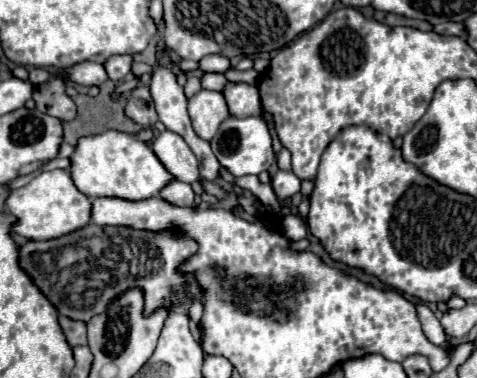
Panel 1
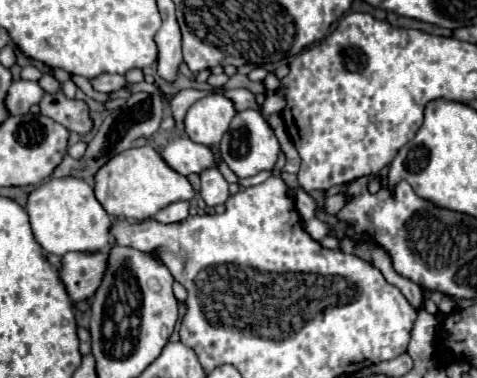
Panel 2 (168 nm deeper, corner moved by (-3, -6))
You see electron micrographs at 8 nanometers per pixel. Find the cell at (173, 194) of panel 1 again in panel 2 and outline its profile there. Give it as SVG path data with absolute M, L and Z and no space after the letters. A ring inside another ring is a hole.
M181 200L181 202L173 202L173 204L165 206L165 208L161 208L153 218L167 224L167 222L181 222L187 216L189 216L189 202Z

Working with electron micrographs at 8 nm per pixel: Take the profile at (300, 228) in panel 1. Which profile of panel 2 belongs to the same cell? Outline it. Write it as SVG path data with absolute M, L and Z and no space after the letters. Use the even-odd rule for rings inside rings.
M317 218L307 220L307 222L303 224L303 228L305 228L305 232L307 232L313 240L321 240L321 238L325 238L325 236L327 236L327 232L329 232L327 224L323 224L323 222L321 222L321 220L317 220Z

